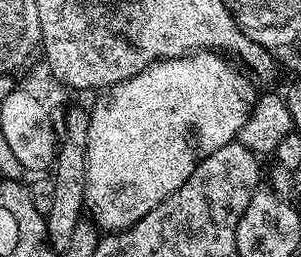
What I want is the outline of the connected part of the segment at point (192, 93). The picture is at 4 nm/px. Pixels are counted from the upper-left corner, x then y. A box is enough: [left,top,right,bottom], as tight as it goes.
[85,51,259,230]

